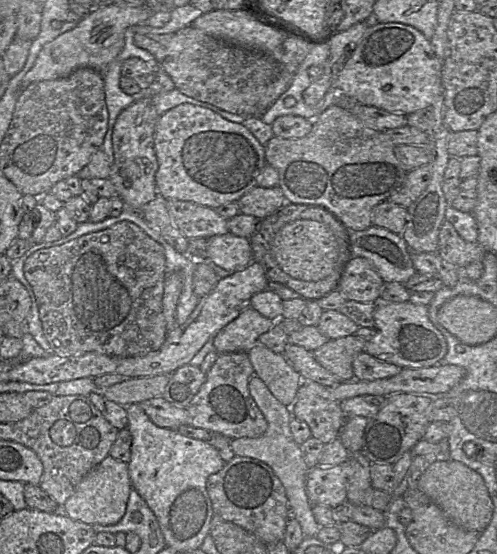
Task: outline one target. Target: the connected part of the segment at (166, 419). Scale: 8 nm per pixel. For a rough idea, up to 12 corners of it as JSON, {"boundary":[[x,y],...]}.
{"boundary":[[163,396],[140,406],[159,427],[177,430],[189,424],[187,409]]}

